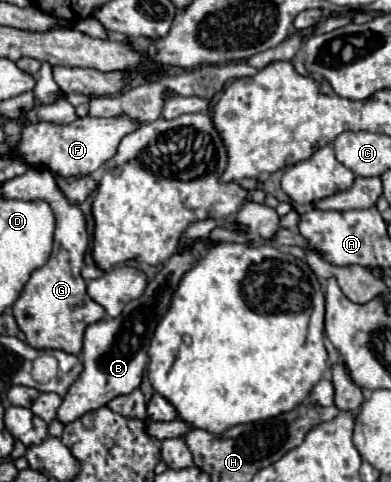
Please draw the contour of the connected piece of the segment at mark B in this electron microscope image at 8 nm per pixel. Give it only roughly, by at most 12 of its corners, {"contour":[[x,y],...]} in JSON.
{"contour":[[196,243],[120,317],[86,329],[82,369],[58,409],[72,423],[140,387],[154,329]]}

